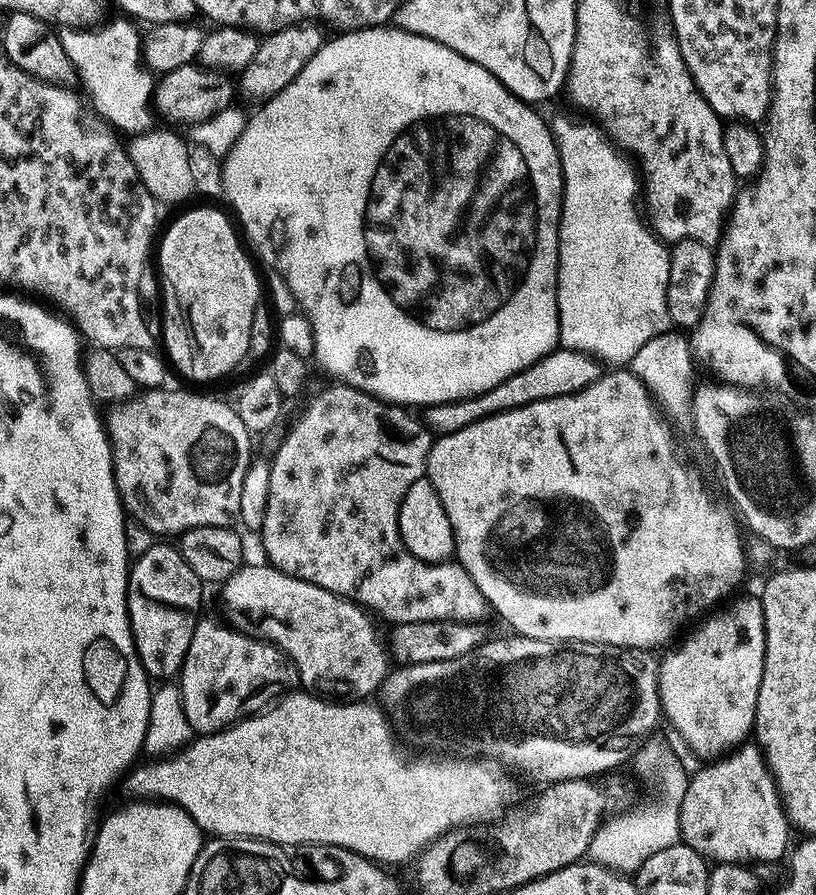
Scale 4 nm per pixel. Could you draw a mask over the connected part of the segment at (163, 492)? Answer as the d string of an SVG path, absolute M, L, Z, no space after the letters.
M148 390L129 399L121 407L125 408L120 412L120 420L107 421L106 431L112 446L112 473L116 475L125 513L157 537L172 538L168 536L188 531L188 508L184 508L188 504L188 440L196 440L204 420L212 420L212 404L208 404L208 394L164 391Z

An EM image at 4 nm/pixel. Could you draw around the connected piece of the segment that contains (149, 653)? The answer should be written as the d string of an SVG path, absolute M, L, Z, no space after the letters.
M168 542L153 543L146 554L135 557L128 574L128 621L132 627L132 637L136 643L136 653L149 677L158 678L157 681L168 682L179 673L186 658L186 650L190 650L190 642L194 638L196 621L201 615L200 599L204 596L205 585L190 570L186 558L179 547L172 548Z

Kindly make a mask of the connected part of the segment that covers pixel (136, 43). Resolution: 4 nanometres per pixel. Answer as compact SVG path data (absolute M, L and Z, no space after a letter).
M118 18L104 28L79 30L61 27L58 35L67 57L76 68L79 83L83 84L100 118L113 129L133 136L154 126L151 104L156 78L142 65L142 36L138 34L138 26L131 19Z

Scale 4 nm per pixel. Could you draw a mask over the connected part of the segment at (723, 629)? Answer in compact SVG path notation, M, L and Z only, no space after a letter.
M744 596L741 600L735 600L731 601L733 604L725 612L716 610L707 618L701 619L687 633L689 636L673 652L666 653L664 660L662 656L658 664L660 707L663 719L669 720L676 727L677 734L698 755L708 756L704 758L719 757L745 743L756 722L756 699L758 686L762 682L764 647L766 646L764 605L757 597L755 600L752 596Z

